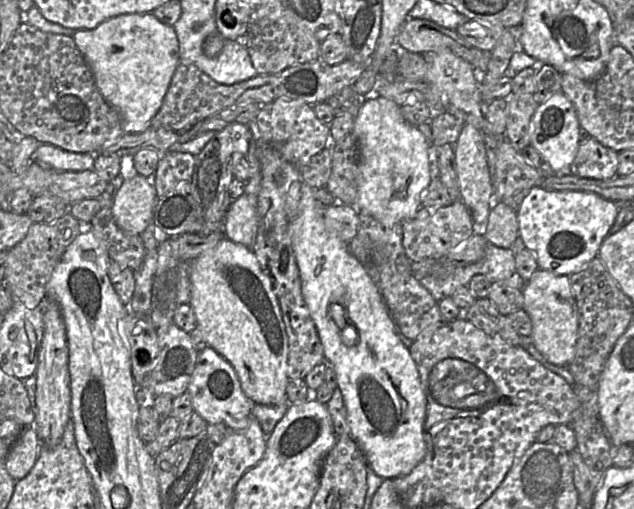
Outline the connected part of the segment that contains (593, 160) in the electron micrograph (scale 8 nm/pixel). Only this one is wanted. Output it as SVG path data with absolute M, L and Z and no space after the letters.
M591 137L579 143L576 157L569 167L570 172L580 178L611 179L617 175L618 154Z

